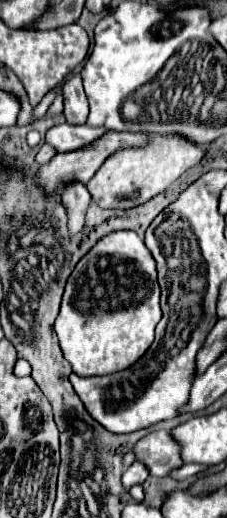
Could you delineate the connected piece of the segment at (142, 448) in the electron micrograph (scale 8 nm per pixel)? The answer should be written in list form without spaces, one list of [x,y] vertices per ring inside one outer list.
[[[153,431],[143,437],[135,449],[137,461],[143,461],[151,475],[169,477],[171,471],[183,465],[181,445],[173,439],[171,431]]]

